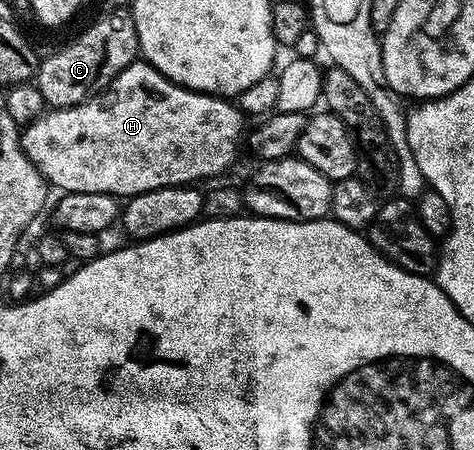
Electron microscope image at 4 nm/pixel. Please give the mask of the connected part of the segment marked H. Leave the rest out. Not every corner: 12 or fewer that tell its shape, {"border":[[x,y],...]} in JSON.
{"border":[[136,59],[48,108],[25,155],[63,193],[130,199],[219,177],[234,100]]}

